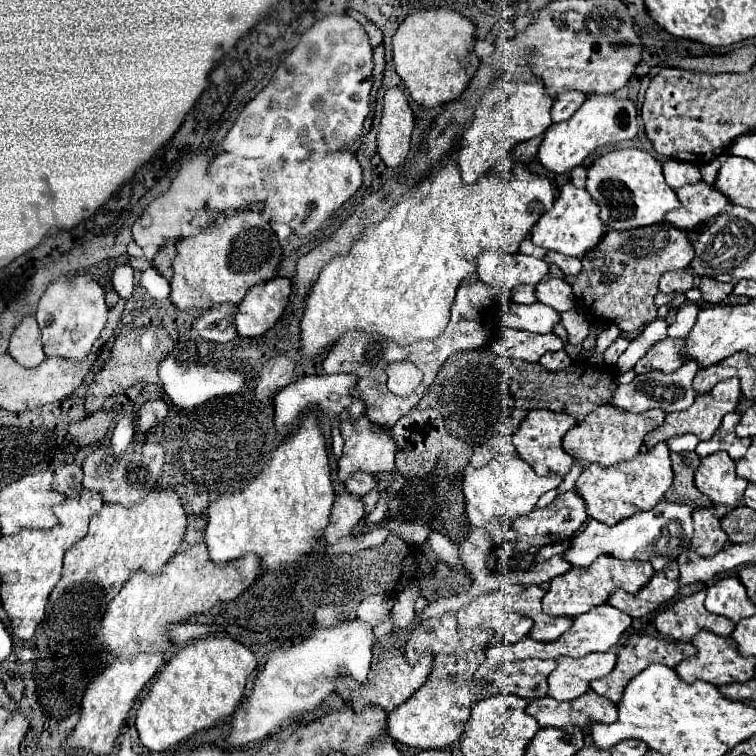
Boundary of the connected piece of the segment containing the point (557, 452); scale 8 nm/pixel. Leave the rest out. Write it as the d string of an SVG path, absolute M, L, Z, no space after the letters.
M548 409L542 411L530 411L526 419L522 421L520 429L514 433L514 447L518 457L522 457L530 467L542 469L546 473L556 473L564 477L572 467L572 457L564 453L562 449L562 437L566 431L570 431L578 421L566 413L554 413Z

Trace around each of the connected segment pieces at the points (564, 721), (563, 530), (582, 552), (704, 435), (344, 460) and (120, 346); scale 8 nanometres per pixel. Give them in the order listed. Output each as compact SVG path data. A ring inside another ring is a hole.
M588 691L574 701L554 701L552 697L532 699L526 707L526 713L532 715L540 727L564 727L576 725L584 729L588 723L614 723L618 717L618 709L606 697Z
M572 489L554 499L554 503L548 509L534 509L528 515L522 515L518 519L496 519L488 525L488 531L494 539L494 543L514 543L520 551L528 551L530 547L544 547L552 543L560 543L564 539L574 537L580 527L584 527L588 515L586 515L586 503L582 497Z
M660 501L654 509L636 513L624 521L620 521L614 527L602 525L600 521L590 519L590 523L574 537L570 539L570 547L564 551L564 559L578 569L588 569L600 555L618 557L620 561L648 561L656 571L660 571L668 561L676 559L680 551L686 549L692 537L692 509L682 503L668 503ZM668 525L678 525L678 537L670 537ZM666 537L666 539L664 539Z
M726 379L718 385L714 385L714 389L710 393L704 393L704 395L696 395L696 401L692 403L692 407L688 407L686 411L678 411L678 413L668 413L666 419L664 419L664 425L660 425L658 429L650 431L644 439L644 445L648 449L654 449L656 443L662 443L662 441L668 441L670 437L678 437L678 435L684 435L684 433L694 433L700 441L708 441L716 429L720 427L720 421L726 413L734 411L736 409L736 403L740 399L740 385L738 385L738 379Z
M368 417L358 421L340 421L340 431L344 437L344 453L338 459L338 477L346 481L358 471L366 473L386 473L394 471L396 445L386 433L376 433Z
M140 327L126 333L120 333L114 341L112 357L102 367L102 385L108 385L108 389L120 389L122 393L140 383L140 381L160 381L158 377L158 365L164 357L176 353L176 343L168 335L164 327Z

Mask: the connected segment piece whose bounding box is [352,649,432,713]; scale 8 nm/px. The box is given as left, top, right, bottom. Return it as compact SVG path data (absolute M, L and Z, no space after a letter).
M386 649L378 659L374 659L374 667L368 673L368 689L356 689L352 695L352 709L358 713L366 705L376 705L382 707L384 711L396 709L400 703L404 703L412 693L416 693L422 683L426 683L428 675L432 669L432 655L424 653L424 657L418 659L416 665L410 665L400 649Z

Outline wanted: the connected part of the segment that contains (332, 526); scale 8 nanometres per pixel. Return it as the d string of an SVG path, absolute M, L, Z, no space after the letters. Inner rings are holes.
M342 493L336 497L334 507L332 507L332 517L330 523L324 531L326 543L338 543L340 539L354 535L354 527L364 519L364 503L356 495Z

